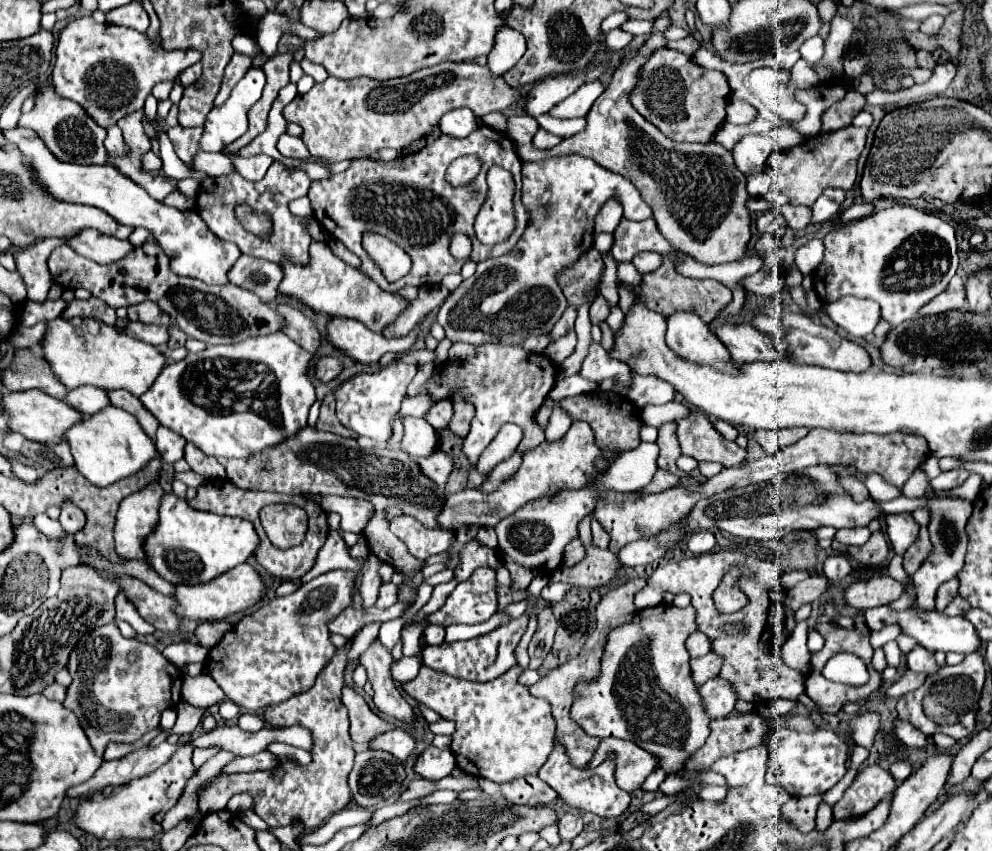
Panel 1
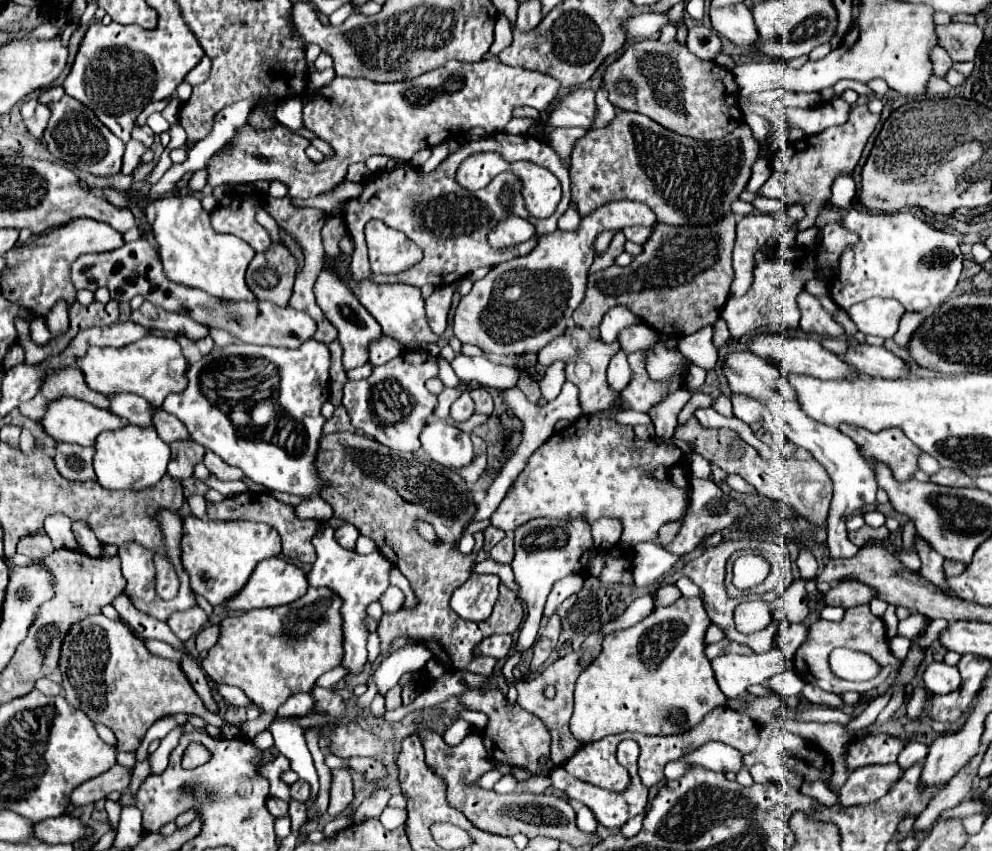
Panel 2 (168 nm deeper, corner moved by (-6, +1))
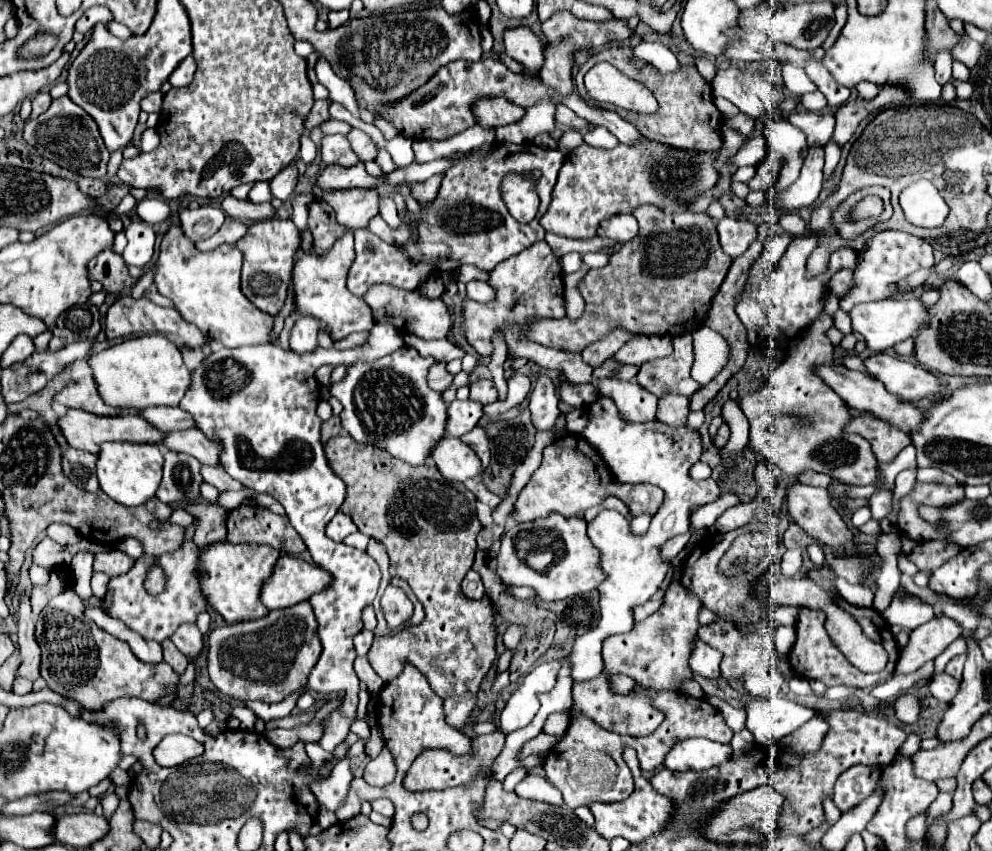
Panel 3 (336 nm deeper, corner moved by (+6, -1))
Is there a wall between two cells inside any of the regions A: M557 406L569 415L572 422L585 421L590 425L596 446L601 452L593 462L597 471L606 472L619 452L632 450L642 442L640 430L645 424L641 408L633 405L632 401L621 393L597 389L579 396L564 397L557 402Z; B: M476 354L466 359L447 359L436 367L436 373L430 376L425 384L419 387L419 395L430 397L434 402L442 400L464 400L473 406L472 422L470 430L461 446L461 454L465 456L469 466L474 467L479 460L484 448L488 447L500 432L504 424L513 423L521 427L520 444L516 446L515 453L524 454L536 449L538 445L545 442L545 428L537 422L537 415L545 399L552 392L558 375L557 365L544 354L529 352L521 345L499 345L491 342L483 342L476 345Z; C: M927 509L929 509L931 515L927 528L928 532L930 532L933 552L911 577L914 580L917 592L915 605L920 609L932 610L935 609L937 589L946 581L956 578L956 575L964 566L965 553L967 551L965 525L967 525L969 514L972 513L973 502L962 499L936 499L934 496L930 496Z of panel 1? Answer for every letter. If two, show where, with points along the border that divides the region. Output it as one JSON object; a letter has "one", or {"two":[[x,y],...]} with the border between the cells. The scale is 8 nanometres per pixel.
{"A":"one","B":"one","C":"one"}

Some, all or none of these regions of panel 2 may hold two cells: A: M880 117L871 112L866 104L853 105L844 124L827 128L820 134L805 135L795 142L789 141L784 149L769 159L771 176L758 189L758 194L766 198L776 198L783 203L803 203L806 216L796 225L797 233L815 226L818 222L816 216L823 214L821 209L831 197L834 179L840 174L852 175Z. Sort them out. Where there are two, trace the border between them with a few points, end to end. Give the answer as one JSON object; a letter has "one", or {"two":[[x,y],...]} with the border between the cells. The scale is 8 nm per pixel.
{"A":"one"}

